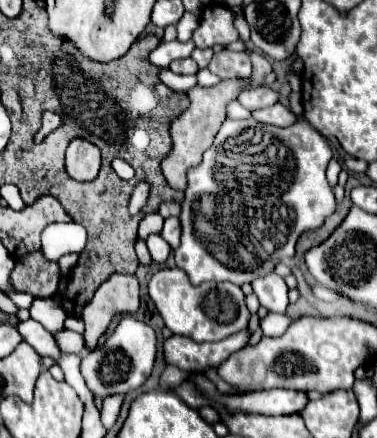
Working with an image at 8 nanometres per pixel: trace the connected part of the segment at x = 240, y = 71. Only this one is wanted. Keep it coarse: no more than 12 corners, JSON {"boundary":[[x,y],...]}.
{"boundary":[[246,52],[214,54],[210,72],[228,78],[250,78]]}

